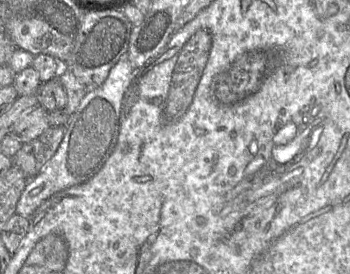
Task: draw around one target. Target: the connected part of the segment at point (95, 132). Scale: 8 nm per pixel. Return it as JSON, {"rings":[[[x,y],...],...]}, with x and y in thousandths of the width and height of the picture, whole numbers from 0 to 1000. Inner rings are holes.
{"rings":[[[349,204],[317,248],[303,292],[283,318],[249,332],[217,405],[200,423],[160,558],[109,639],[80,657],[46,752],[51,785],[83,799],[140,719],[251,661],[294,609],[331,533],[343,485],[351,358],[383,270],[386,255],[363,204]]]}

